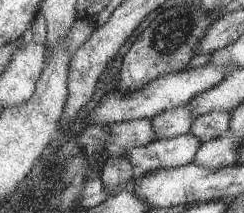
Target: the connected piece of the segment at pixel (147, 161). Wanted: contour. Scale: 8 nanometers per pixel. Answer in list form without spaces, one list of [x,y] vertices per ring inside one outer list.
[[[182,134],[165,140],[152,140],[145,146],[121,151],[136,172],[151,172],[160,167],[175,168],[193,161],[202,141],[192,134]]]

